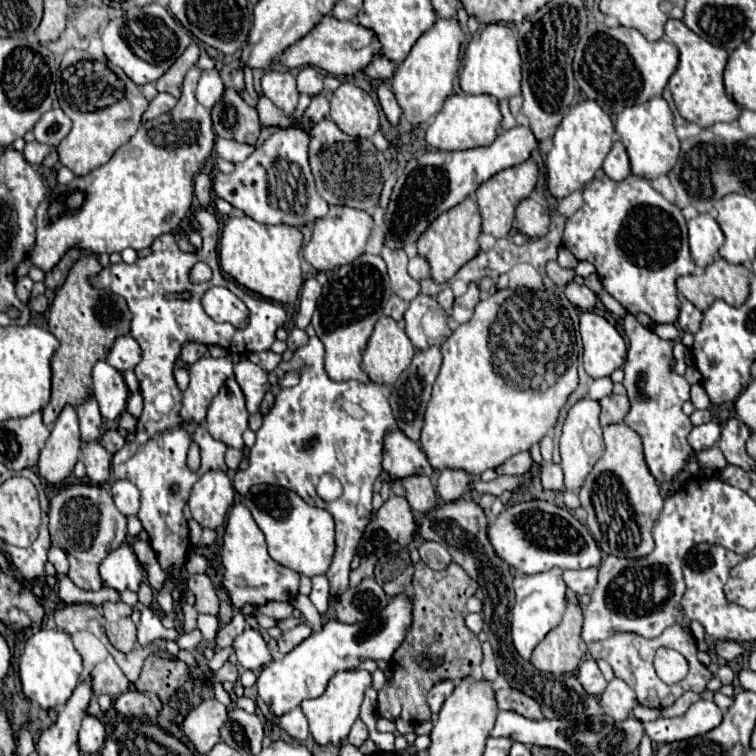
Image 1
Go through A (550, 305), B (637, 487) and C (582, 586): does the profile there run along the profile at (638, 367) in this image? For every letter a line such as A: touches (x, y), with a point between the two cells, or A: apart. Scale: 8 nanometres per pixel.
A: apart
B: touches (649, 469)
C: apart

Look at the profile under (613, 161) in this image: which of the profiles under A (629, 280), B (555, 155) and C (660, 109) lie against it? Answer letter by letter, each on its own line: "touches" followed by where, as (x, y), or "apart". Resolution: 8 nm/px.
A: touches (615, 179)
B: touches (607, 154)
C: touches (627, 153)

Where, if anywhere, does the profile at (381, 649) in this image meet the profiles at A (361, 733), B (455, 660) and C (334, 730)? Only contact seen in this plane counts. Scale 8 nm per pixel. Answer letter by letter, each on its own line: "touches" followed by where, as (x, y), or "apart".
A: apart
B: touches (409, 627)
C: touches (326, 684)

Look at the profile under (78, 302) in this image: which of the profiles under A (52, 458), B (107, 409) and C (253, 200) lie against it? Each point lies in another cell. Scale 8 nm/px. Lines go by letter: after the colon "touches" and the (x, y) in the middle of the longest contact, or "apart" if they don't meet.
A: touches (61, 411)
B: touches (91, 372)
C: apart

